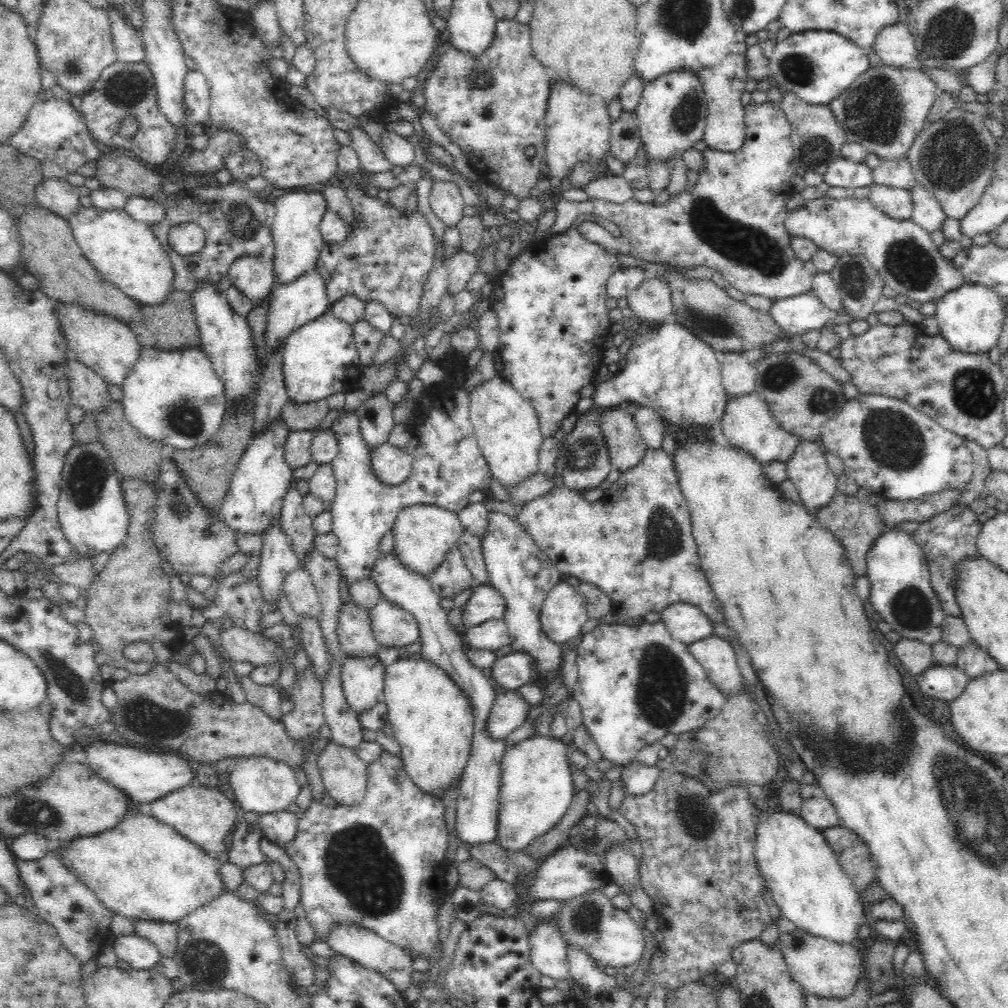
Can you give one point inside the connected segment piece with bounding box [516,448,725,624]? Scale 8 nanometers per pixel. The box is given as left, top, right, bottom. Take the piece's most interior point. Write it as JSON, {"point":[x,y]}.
{"point":[635,543]}

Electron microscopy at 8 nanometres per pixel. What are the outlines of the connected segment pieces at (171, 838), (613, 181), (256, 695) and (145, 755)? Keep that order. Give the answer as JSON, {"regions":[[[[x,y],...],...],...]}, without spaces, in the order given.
{"regions":[[[[136,809],[127,815],[122,825],[110,832],[64,842],[61,854],[66,867],[74,871],[78,879],[96,893],[106,908],[133,922],[177,924],[196,910],[210,904],[212,900],[216,900],[226,889],[219,875],[219,868],[223,863],[221,858],[208,855],[172,827],[158,822],[152,816],[144,816]]],[[[622,175],[600,176],[589,180],[582,188],[589,199],[600,199],[612,204],[632,200],[634,189]]],[[[242,676],[242,685],[245,691],[247,701],[269,716],[272,720],[279,720],[281,718],[282,709],[281,702],[284,698],[280,694],[279,689],[274,685],[255,685],[250,682],[247,676]]],[[[96,739],[85,749],[87,764],[101,778],[122,790],[134,803],[152,803],[159,798],[183,790],[196,780],[196,771],[180,753],[150,752],[130,745],[120,745],[114,739],[111,743]]]]}

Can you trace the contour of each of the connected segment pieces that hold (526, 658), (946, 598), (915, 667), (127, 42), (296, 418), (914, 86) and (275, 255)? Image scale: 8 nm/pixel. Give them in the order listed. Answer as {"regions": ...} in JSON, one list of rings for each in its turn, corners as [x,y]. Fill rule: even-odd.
{"regions":[[[[512,651],[508,655],[498,657],[492,666],[495,683],[505,686],[509,690],[528,684],[534,674],[534,657],[530,653]]],[[[956,504],[950,510],[921,522],[918,530],[912,533],[918,545],[924,549],[929,564],[931,586],[937,592],[942,608],[947,616],[962,618],[962,607],[956,599],[956,585],[959,580],[959,572],[956,568],[962,564],[962,560],[972,560],[979,556],[977,538],[982,525],[978,523],[977,514],[970,510],[968,505]]],[[[904,638],[893,646],[893,652],[910,676],[918,676],[934,665],[932,647],[923,642]]],[[[110,9],[108,15],[117,59],[122,62],[144,61],[146,51],[140,34],[130,26],[119,9]]],[[[326,399],[302,404],[288,400],[283,406],[281,415],[291,432],[310,431],[314,433],[321,428],[329,410]]],[[[892,66],[868,67],[828,106],[848,142],[859,142],[880,161],[900,162],[907,158],[908,150],[927,124],[938,94],[935,82],[918,67],[906,66],[902,70]]],[[[295,191],[288,192],[276,198],[275,207],[276,213],[273,222],[270,224],[271,237],[273,242],[271,245],[271,257],[273,259],[273,270],[275,280],[278,284],[286,284],[298,278],[299,274],[305,273],[305,270],[314,268],[317,263],[321,248],[324,248],[324,239],[320,232],[320,225],[324,214],[328,212],[328,201],[322,192],[303,192]]]]}

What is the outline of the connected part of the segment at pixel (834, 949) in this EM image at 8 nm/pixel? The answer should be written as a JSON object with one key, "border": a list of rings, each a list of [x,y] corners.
{"border":[[[800,929],[793,933],[781,933],[778,940],[789,973],[803,988],[805,994],[828,1000],[830,998],[840,1000],[840,998],[848,998],[854,994],[864,968],[864,962],[859,956],[859,949],[854,945],[836,944],[825,938],[812,936]]]}

